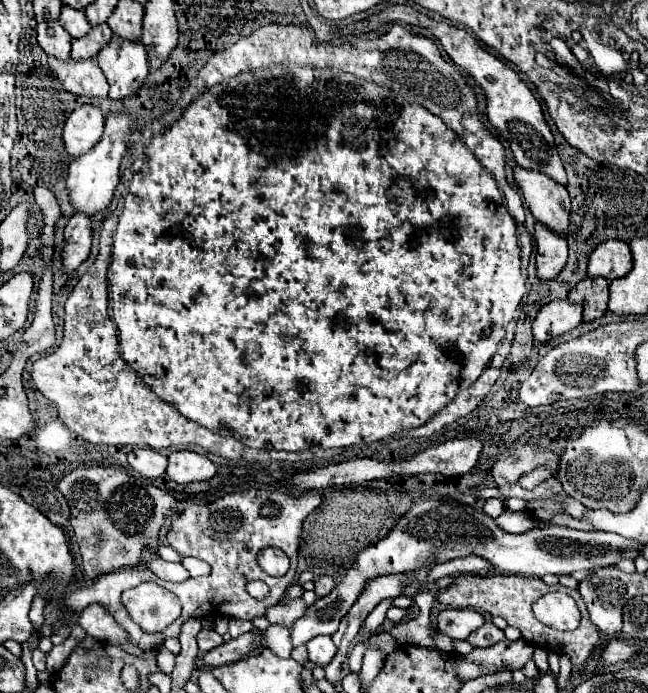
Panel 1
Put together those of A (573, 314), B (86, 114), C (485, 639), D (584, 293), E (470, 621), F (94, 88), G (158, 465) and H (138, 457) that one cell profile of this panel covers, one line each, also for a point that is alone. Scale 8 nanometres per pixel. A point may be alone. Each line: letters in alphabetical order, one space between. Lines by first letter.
A
B
C
D
E
F
G H

